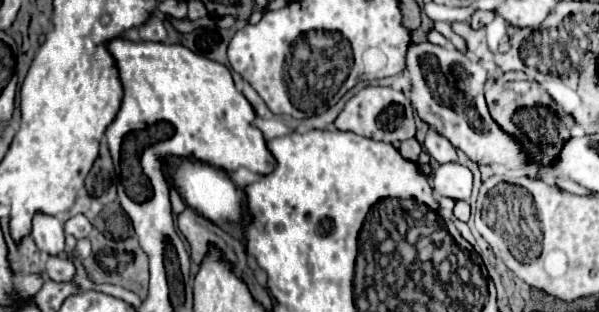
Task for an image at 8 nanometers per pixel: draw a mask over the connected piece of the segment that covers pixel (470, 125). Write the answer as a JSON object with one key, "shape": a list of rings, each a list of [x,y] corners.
{"shape":[[[423,42],[409,46],[407,68],[413,80],[409,100],[413,104],[415,114],[423,118],[429,126],[433,126],[437,132],[441,132],[445,138],[449,138],[455,148],[461,148],[471,160],[479,164],[497,162],[511,170],[539,170],[537,164],[527,162],[527,156],[523,154],[521,146],[511,136],[501,132],[497,124],[493,124],[483,98],[487,70],[479,62],[471,62],[463,52],[455,48],[443,48],[431,42]]]}

